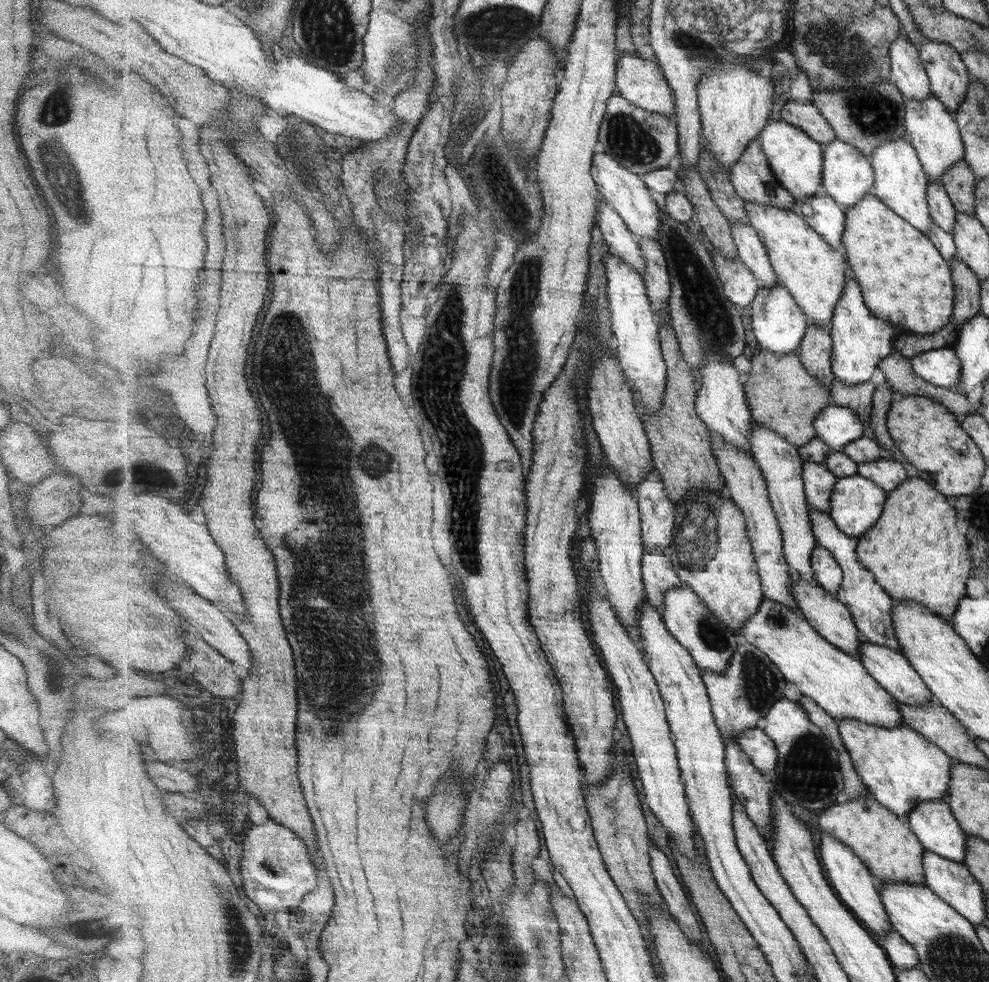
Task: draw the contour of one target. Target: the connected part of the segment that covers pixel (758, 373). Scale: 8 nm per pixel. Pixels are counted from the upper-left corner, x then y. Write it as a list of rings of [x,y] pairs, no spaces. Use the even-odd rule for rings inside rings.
[[[761,348],[757,355],[751,357],[751,364],[752,369],[749,371],[749,377],[744,384],[755,423],[763,426],[767,425],[788,441],[791,441],[791,444],[797,445],[798,448],[810,443],[818,436],[814,425],[815,419],[833,403],[830,388],[809,372],[797,352],[781,356],[769,349]]]

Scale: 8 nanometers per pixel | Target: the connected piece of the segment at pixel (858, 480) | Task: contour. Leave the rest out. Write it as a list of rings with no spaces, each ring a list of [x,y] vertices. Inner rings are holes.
[[[860,475],[838,478],[830,516],[841,532],[861,537],[883,516],[888,492]]]

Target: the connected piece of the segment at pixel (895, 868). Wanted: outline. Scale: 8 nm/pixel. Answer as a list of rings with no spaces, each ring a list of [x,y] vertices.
[[[873,793],[825,809],[819,817],[818,824],[822,832],[831,833],[851,845],[871,872],[883,882],[907,881],[914,885],[926,885],[924,869],[926,848],[910,827],[908,816],[899,816],[899,813],[881,804]]]

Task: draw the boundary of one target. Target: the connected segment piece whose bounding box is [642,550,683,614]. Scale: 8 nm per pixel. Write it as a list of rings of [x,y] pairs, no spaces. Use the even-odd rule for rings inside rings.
[[[651,550],[642,558],[642,577],[647,598],[663,614],[665,593],[683,585],[672,560],[663,550]]]

